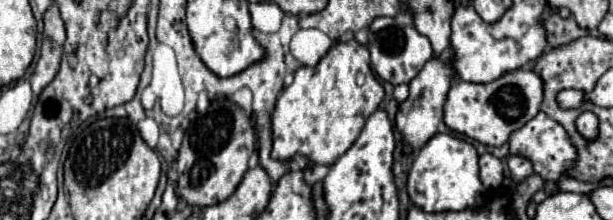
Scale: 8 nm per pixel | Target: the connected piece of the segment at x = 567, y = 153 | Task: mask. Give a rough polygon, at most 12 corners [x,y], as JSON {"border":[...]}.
{"border":[[539,112],[509,138],[547,180],[545,192],[577,158],[567,132]]}

